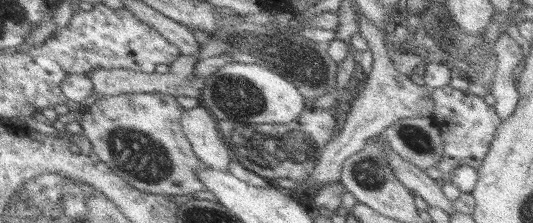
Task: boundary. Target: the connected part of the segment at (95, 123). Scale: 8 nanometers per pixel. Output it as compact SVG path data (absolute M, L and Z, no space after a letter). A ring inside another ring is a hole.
M159 93L96 99L81 114L80 135L91 144L98 160L134 189L166 197L190 196L204 191L195 172L207 166L196 158L182 135L182 110L174 97Z

